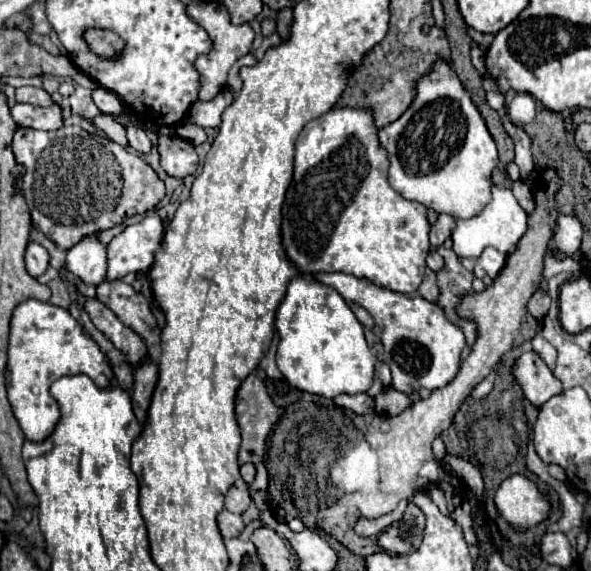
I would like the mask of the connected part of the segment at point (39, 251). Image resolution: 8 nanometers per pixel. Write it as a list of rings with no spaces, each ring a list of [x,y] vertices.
[[[28,243],[28,247],[26,247],[26,271],[32,277],[40,277],[46,271],[48,261],[50,261],[50,255],[42,245]]]

